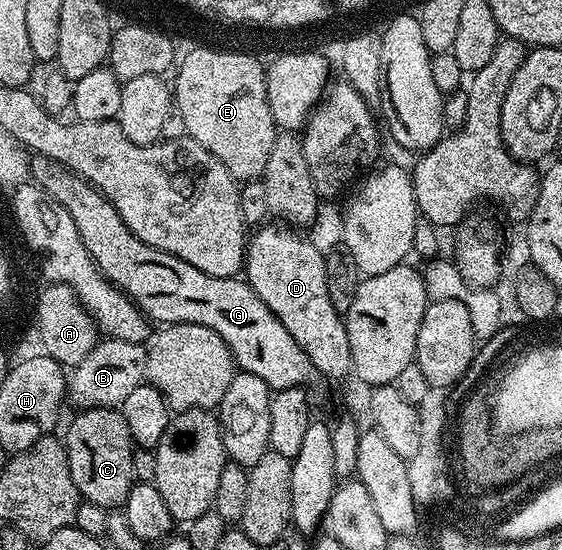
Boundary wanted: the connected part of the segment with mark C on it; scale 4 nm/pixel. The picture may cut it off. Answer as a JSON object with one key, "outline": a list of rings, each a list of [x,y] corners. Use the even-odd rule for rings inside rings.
{"outline":[[[89,406],[78,411],[79,414],[71,422],[67,430],[65,445],[67,448],[67,463],[73,476],[73,484],[77,484],[79,496],[83,502],[92,502],[107,511],[114,511],[126,502],[129,492],[135,487],[133,472],[133,452],[137,449],[131,440],[129,424],[125,424],[122,409],[110,406]]]}

